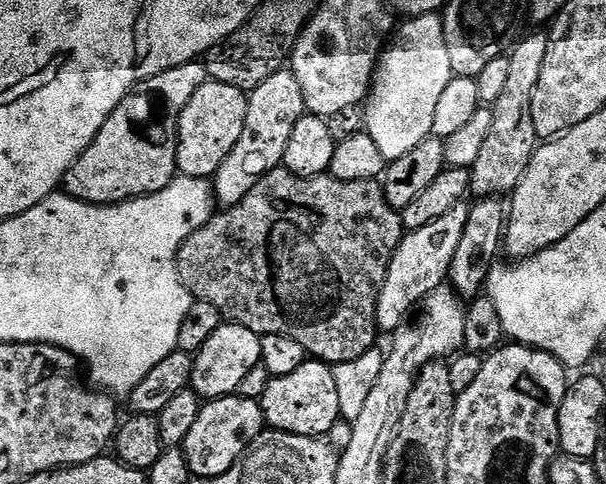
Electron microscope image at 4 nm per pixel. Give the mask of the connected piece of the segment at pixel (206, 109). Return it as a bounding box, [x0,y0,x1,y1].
[177,80,247,179]

